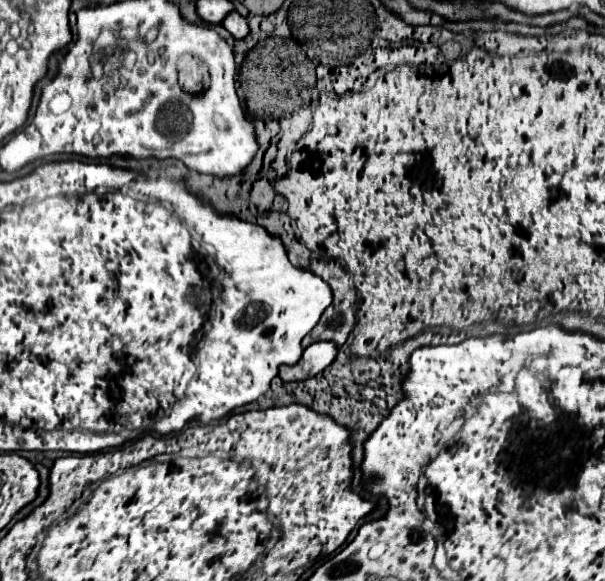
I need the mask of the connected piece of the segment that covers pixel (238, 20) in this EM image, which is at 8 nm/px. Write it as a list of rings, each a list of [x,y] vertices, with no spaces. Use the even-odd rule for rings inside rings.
[[[230,12],[228,18],[222,20],[222,26],[236,38],[244,38],[248,34],[248,24],[246,24],[246,18],[242,18],[238,12]]]

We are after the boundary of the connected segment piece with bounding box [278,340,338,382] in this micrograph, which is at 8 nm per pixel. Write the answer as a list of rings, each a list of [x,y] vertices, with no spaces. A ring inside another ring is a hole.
[[[320,340],[320,342],[314,342],[310,344],[302,358],[292,364],[292,366],[282,366],[280,368],[280,378],[284,382],[292,382],[292,380],[306,380],[306,378],[312,378],[316,374],[320,374],[326,366],[332,364],[332,360],[336,358],[336,344],[334,342],[328,342],[328,340]]]

